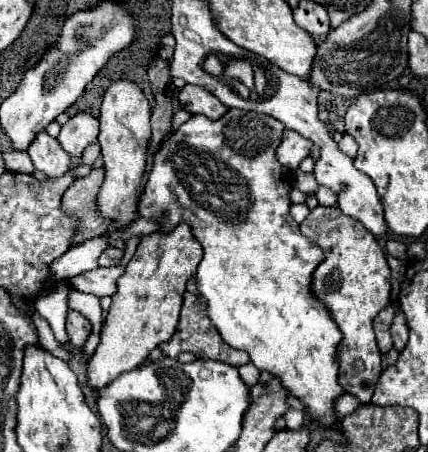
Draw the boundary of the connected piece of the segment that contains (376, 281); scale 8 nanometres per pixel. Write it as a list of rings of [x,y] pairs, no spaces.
[[[316,206],[310,210],[308,218],[300,224],[300,232],[318,244],[326,258],[316,266],[310,290],[318,302],[324,302],[342,332],[336,356],[340,386],[362,404],[368,404],[382,372],[382,354],[374,338],[372,320],[390,302],[390,266],[386,252],[358,220],[342,214],[338,206]]]

